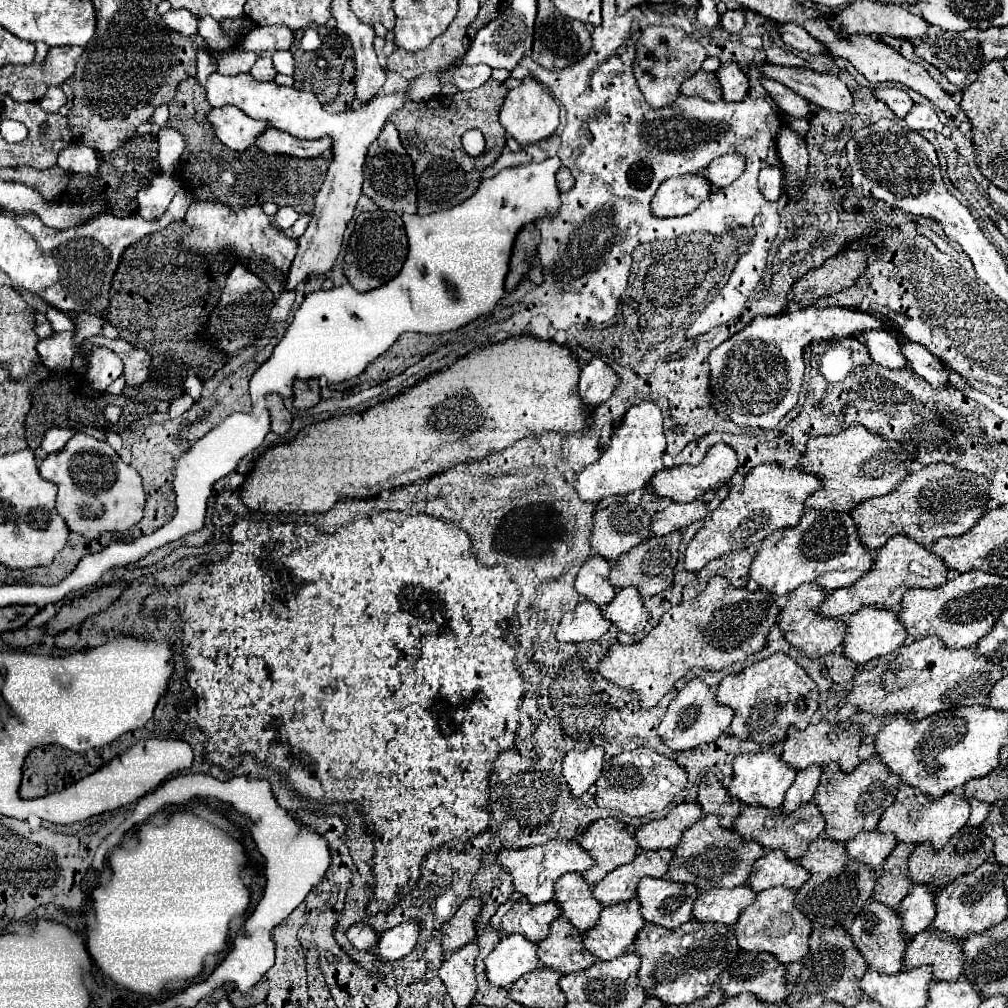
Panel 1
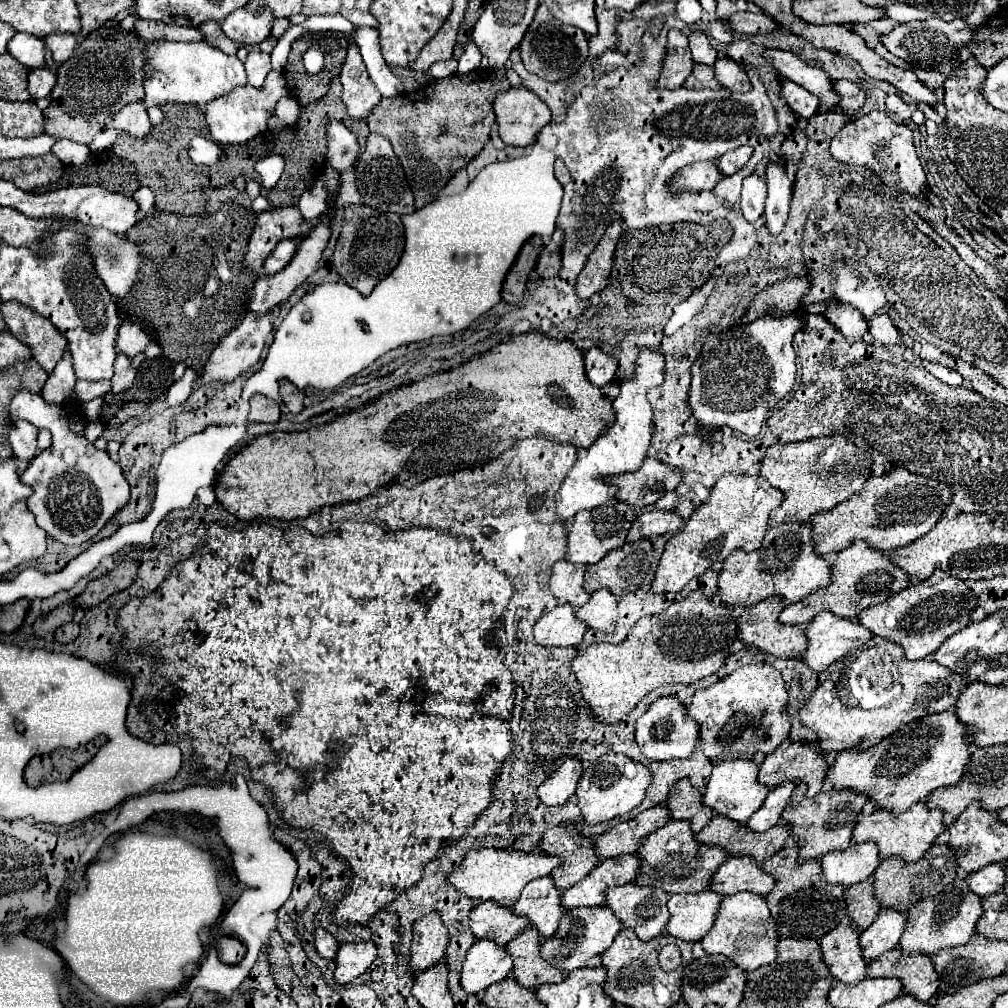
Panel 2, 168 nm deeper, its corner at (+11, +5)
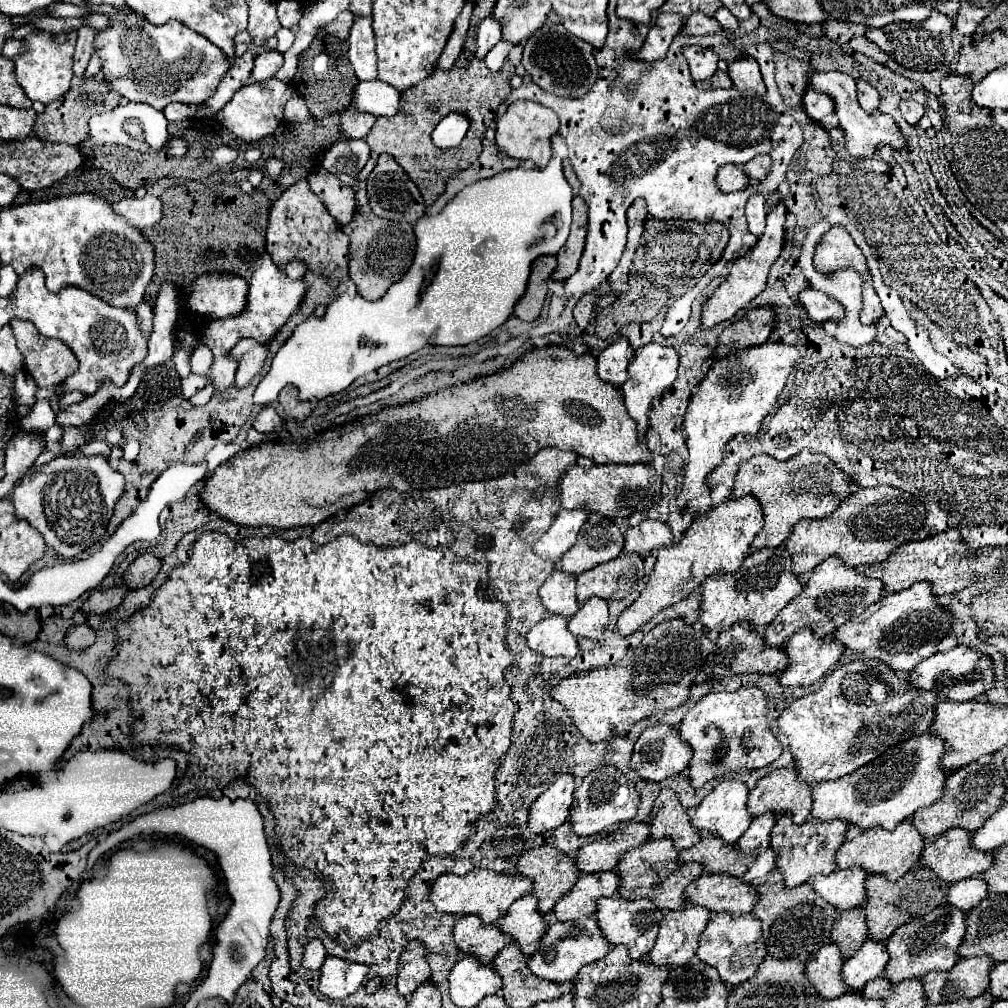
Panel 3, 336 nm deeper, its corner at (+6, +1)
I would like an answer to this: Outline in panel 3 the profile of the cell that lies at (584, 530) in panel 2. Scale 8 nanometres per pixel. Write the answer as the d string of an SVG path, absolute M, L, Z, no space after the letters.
M589 514L579 530L575 546L563 554L561 570L567 574L581 574L597 564L617 558L623 550L623 534L599 514Z

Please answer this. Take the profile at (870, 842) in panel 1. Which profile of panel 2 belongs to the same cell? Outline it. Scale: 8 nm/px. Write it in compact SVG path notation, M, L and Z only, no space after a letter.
M850 844L842 852L828 852L822 856L824 878L844 888L866 880L878 868L880 856L874 844Z

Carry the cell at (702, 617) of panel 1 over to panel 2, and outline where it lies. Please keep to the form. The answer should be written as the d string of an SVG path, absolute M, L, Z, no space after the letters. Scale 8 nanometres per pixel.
M702 590L690 592L682 602L672 604L668 610L642 618L628 634L628 638L622 644L606 644L606 642L594 642L584 652L580 652L572 660L572 670L582 686L582 696L586 704L592 708L594 716L602 722L620 722L624 716L628 716L636 704L654 688L660 688L670 682L682 682L692 684L702 680L708 674L718 672L718 668L726 662L730 654L730 646L736 642L738 624L736 608L730 608L728 604L722 604L718 600L706 598Z

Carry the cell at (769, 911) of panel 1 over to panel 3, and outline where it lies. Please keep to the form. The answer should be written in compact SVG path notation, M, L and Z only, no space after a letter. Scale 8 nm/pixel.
M711 914L707 928L699 936L699 948L695 956L711 964L717 972L723 984L727 988L735 988L741 982L745 982L749 976L753 976L759 968L759 964L765 958L765 942L761 938L761 924L753 914L745 914L739 918L731 918L729 914Z

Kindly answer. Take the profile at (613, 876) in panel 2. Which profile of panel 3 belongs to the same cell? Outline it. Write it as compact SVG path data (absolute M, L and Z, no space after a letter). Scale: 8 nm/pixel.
M599 872L599 874L583 874L575 886L559 898L553 912L559 922L577 920L585 916L595 916L595 902L603 896L617 894L619 888L619 874Z

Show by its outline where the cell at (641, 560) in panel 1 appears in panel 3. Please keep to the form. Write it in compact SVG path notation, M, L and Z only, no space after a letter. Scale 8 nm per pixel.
M621 554L615 560L599 564L575 578L577 602L583 604L591 596L599 596L603 600L625 598L641 586L641 570L643 560L637 554Z

